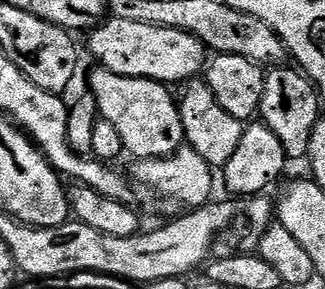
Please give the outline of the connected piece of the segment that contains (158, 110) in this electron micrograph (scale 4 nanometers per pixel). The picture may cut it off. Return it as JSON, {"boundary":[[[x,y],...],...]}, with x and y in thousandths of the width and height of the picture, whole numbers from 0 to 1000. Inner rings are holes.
{"boundary":[[[295,232],[286,242],[277,329],[295,346],[298,370],[308,374],[308,405],[326,426],[338,426],[357,443],[385,519],[397,533],[406,526],[409,547],[443,557],[449,550],[474,550],[477,543],[520,543],[538,516],[557,512],[569,498],[554,370],[532,311],[520,298],[502,294],[492,280],[425,273],[422,266],[391,266],[388,260],[351,260],[351,246],[317,232]]]}

